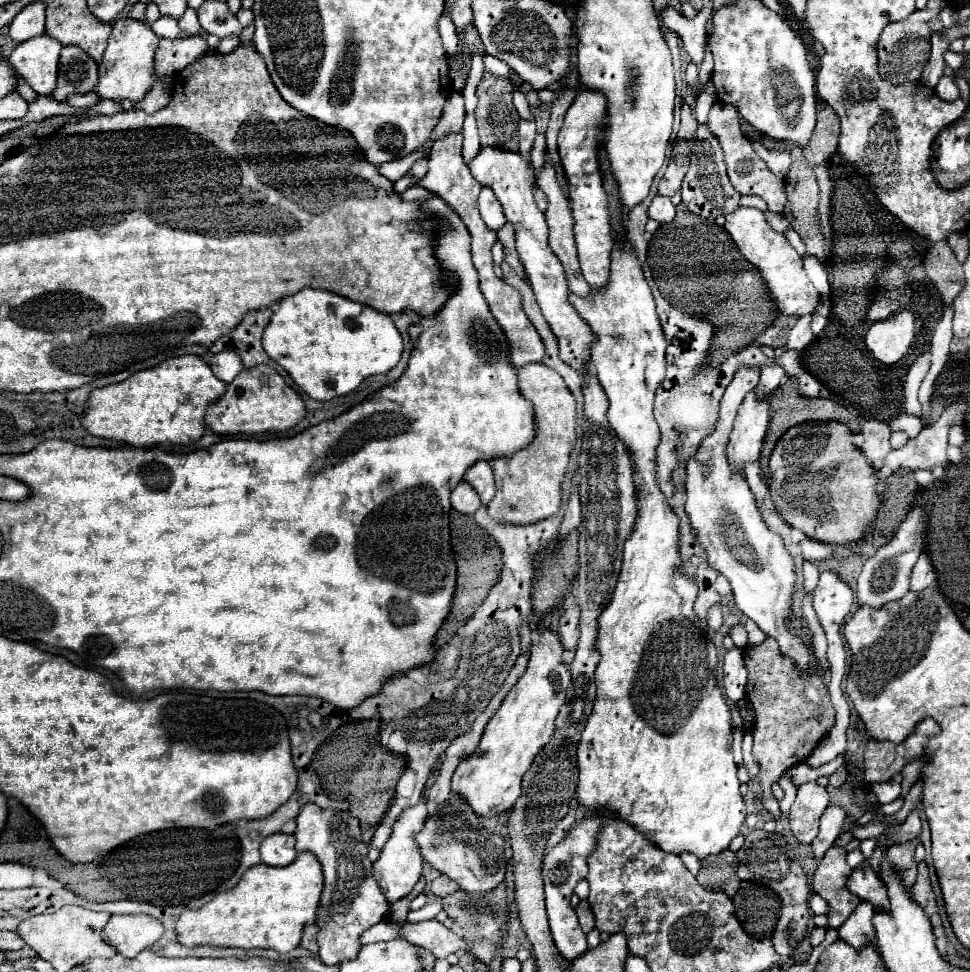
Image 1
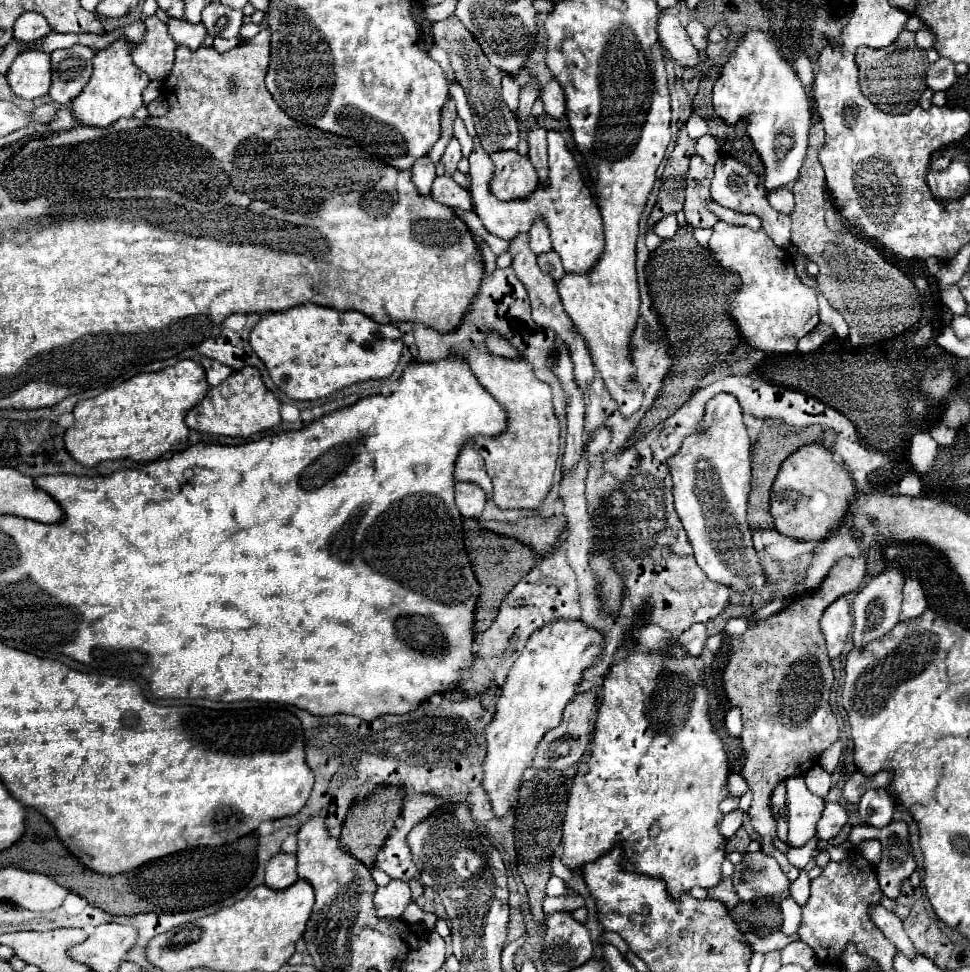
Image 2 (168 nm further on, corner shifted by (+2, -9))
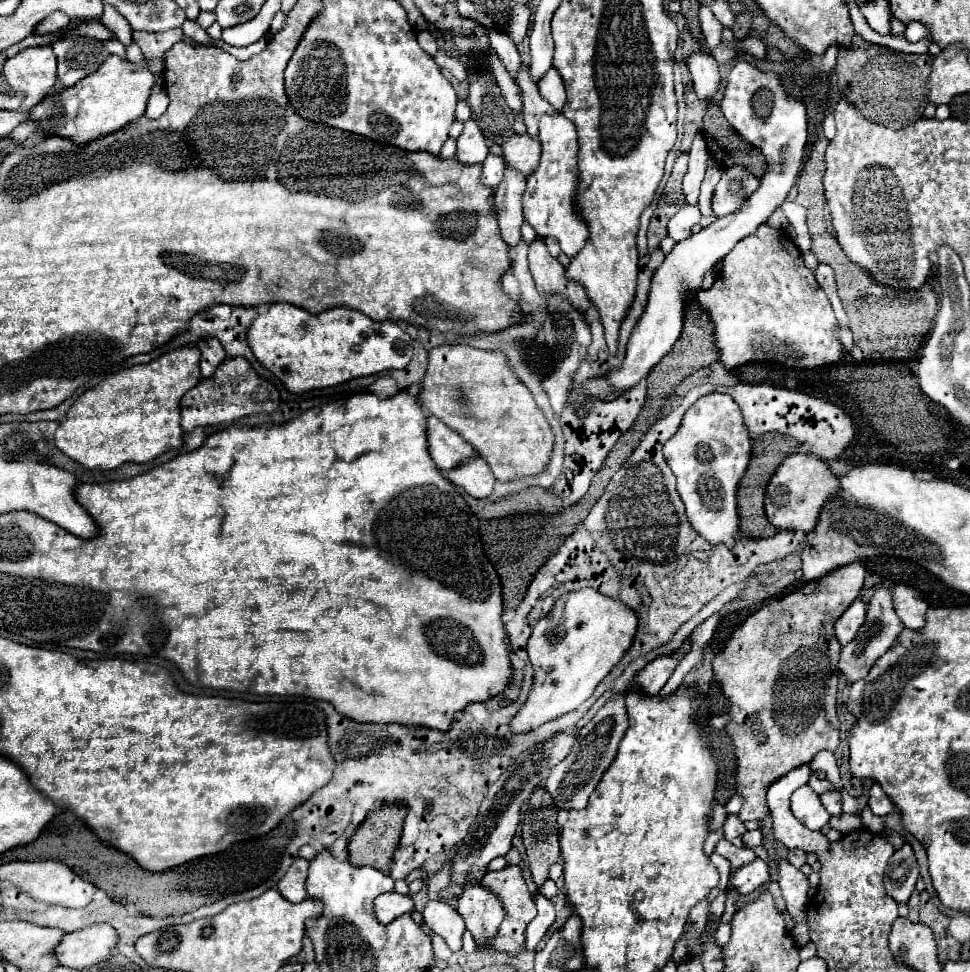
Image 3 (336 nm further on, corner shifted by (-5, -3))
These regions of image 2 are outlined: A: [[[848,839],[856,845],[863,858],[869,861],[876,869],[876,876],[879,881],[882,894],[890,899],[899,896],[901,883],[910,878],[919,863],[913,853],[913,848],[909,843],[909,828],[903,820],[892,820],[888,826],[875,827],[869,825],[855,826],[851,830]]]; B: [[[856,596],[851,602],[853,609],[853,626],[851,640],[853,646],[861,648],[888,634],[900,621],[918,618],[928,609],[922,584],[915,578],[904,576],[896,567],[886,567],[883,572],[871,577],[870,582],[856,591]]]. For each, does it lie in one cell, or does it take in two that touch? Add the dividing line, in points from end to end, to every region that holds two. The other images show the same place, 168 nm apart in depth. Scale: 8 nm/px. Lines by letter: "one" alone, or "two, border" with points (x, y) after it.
A: two, border (856, 845), (866, 839), (875, 839), (880, 844), (881, 854), (875, 867)
B: two, border (905, 578), (902, 587), (900, 620)

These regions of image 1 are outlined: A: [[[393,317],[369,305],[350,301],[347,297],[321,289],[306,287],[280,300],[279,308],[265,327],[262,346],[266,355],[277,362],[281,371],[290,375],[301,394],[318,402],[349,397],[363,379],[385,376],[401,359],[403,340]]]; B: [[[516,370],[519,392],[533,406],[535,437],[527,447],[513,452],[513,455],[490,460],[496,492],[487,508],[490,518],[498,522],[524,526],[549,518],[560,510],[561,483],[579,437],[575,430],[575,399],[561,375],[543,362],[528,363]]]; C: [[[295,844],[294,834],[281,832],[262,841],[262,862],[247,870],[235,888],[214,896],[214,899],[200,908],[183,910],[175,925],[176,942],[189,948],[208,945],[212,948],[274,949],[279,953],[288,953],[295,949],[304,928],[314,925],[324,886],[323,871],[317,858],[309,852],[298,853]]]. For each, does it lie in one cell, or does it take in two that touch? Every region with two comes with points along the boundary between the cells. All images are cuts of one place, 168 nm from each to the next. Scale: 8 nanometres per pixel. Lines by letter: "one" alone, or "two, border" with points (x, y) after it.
A: one
B: one
C: two, border (298, 853), (293, 862), (284, 866), (270, 866), (261, 862)

